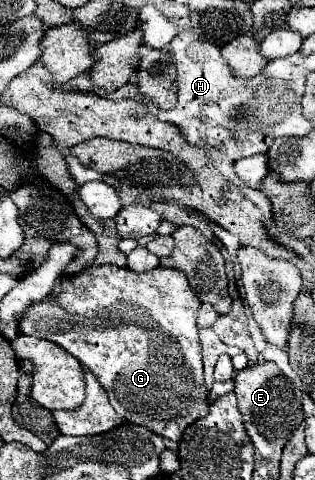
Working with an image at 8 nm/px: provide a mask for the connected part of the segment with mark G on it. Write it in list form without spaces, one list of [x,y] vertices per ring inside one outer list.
[[[99,266],[79,272],[79,276],[65,276],[63,284],[65,290],[57,300],[45,298],[27,312],[19,322],[19,332],[51,340],[71,352],[95,374],[105,388],[111,406],[127,422],[145,426],[151,432],[177,442],[189,424],[207,414],[209,406],[203,382],[201,344],[195,326],[195,314],[201,302],[195,298],[187,276],[179,270],[161,266],[143,274],[119,266]]]

